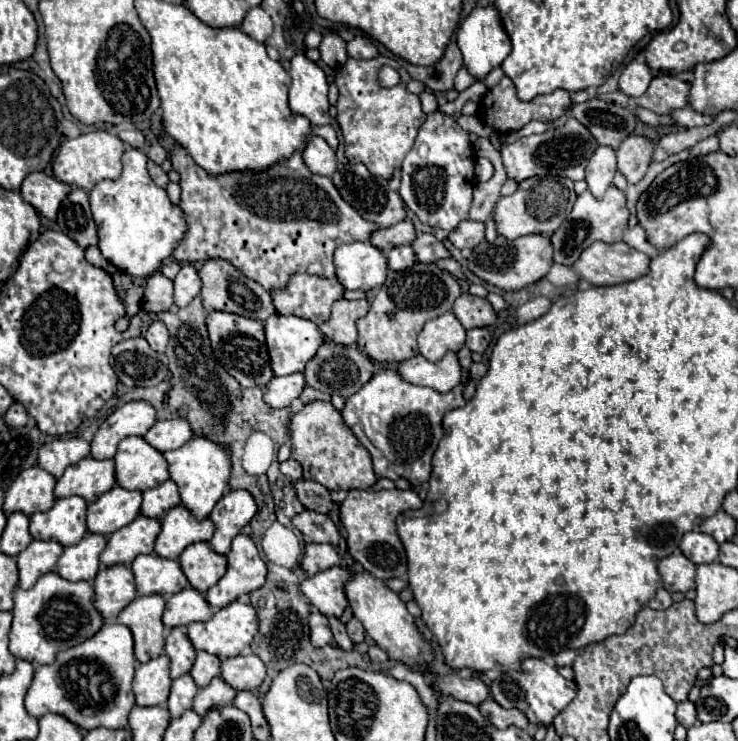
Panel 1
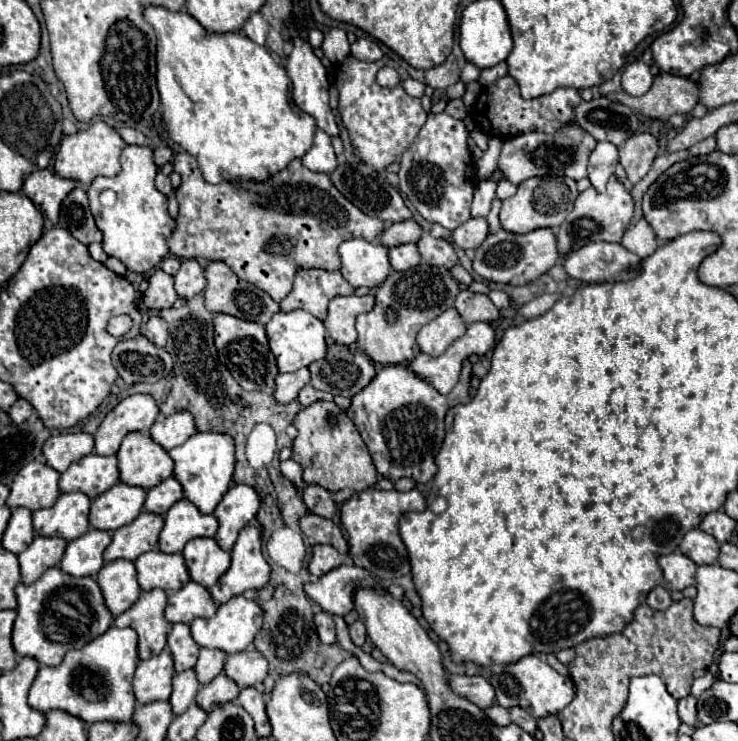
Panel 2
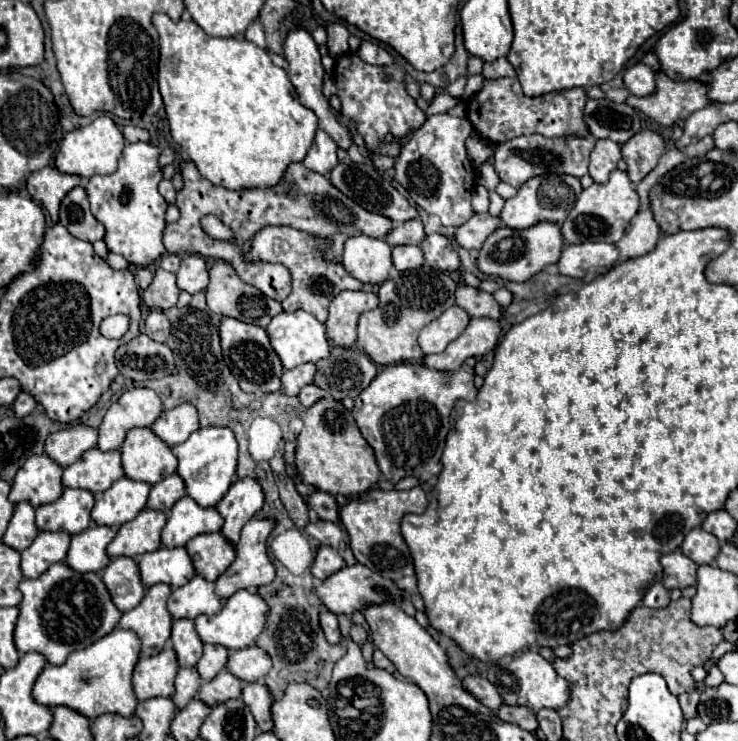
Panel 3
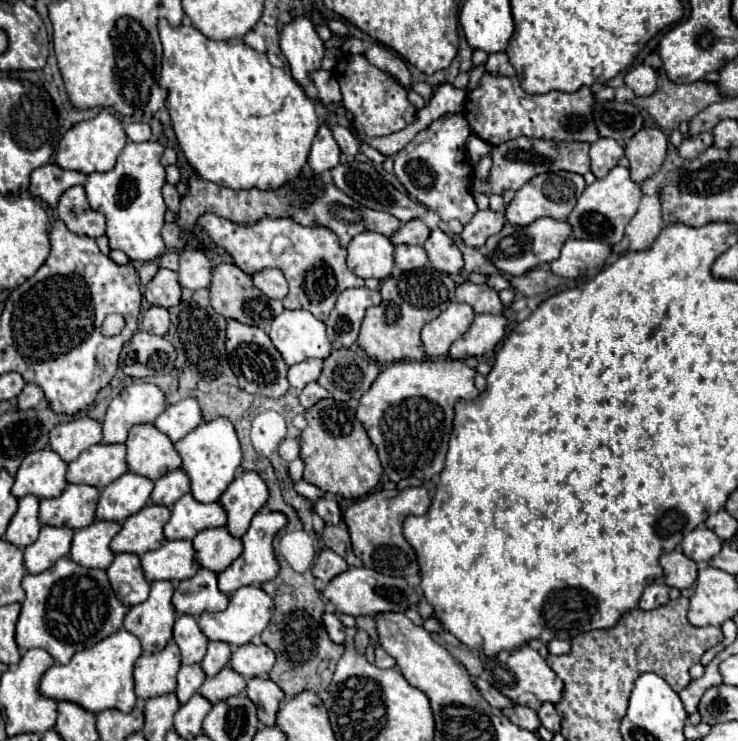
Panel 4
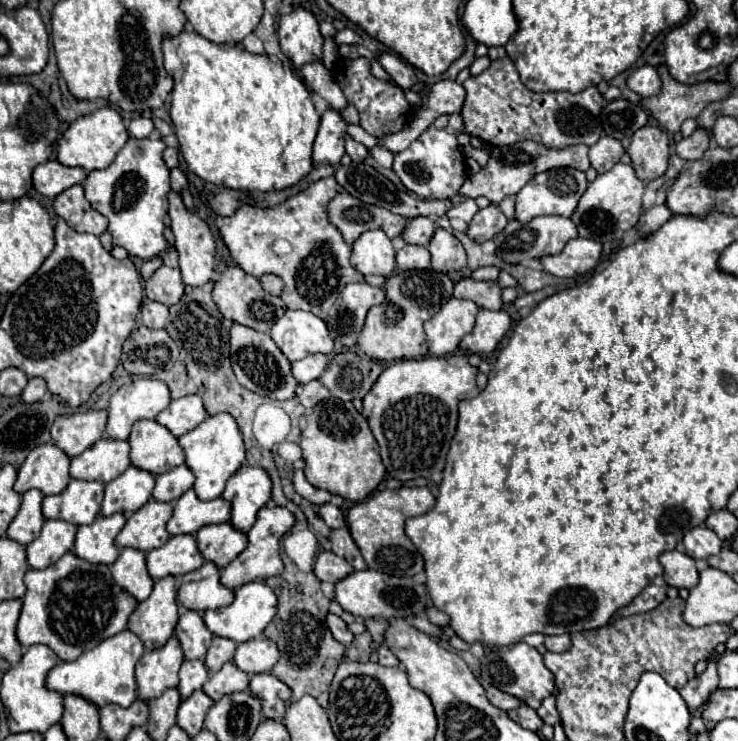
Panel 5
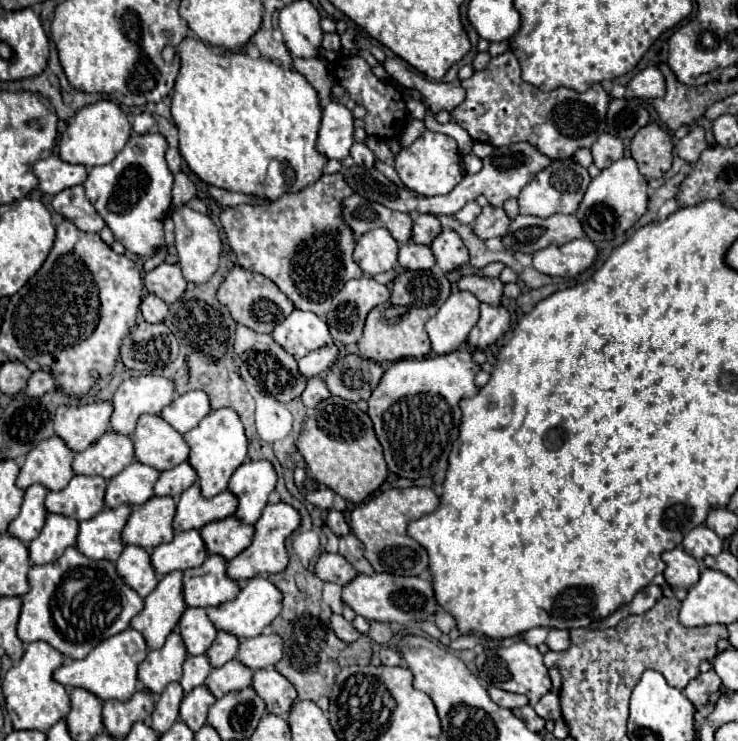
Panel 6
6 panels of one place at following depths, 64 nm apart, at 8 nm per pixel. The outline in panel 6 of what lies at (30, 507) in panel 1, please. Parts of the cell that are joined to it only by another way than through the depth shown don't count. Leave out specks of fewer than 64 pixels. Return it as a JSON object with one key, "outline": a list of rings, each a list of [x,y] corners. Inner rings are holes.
{"outline":[[[58,436],[42,440],[32,452],[28,452],[16,486],[26,490],[32,484],[40,484],[46,490],[62,490],[74,476],[72,458],[74,452]]]}

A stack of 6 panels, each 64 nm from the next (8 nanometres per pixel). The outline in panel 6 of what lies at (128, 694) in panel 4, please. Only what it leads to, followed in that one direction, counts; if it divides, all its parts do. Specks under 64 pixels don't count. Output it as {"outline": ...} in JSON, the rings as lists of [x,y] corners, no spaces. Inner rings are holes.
{"outline":[[[128,628],[104,642],[100,642],[86,658],[82,660],[66,660],[60,668],[54,670],[54,680],[62,686],[72,686],[72,688],[84,688],[92,692],[100,700],[120,700],[126,702],[130,696],[136,692],[136,668],[140,660],[146,656],[146,644],[140,632],[134,628]]]}

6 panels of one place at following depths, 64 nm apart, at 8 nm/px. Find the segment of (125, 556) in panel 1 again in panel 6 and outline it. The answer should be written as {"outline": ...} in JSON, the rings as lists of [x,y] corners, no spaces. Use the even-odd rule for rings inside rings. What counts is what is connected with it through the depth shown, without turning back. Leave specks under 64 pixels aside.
{"outline":[[[152,496],[146,504],[132,510],[120,536],[122,544],[134,544],[150,552],[158,544],[172,540],[174,512],[176,512],[176,504],[170,496],[166,498]]]}

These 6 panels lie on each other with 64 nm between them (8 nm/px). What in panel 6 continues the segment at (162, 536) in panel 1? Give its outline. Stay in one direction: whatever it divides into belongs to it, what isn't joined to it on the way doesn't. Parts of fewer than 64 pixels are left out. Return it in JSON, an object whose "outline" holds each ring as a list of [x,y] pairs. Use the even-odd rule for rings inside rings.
{"outline":[[[198,484],[190,486],[178,498],[178,502],[176,502],[176,516],[172,522],[174,532],[200,530],[204,524],[228,518],[236,512],[236,496],[232,496],[228,490],[206,500],[202,498]]]}

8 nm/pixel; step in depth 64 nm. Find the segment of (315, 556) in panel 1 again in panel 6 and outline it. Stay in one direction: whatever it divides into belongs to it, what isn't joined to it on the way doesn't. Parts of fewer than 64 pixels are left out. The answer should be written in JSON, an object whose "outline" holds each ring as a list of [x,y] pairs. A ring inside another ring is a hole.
{"outline":[[[328,552],[320,554],[314,572],[320,580],[334,584],[348,584],[348,580],[356,576],[356,570],[352,568],[352,564],[348,564],[348,560],[344,560],[344,556],[328,554]]]}

